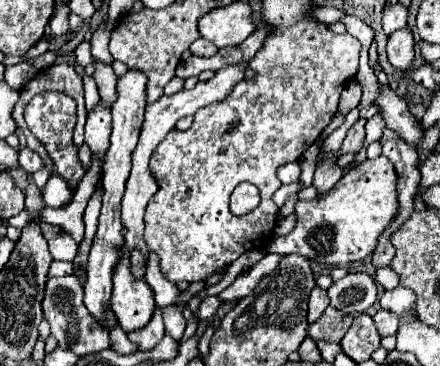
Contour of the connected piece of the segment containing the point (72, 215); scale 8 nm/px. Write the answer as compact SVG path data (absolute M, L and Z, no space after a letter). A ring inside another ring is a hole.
M93 156L91 168L83 176L81 186L77 186L77 192L75 192L71 204L67 204L63 208L43 208L39 212L39 220L35 220L35 222L47 222L47 224L55 224L55 226L63 228L79 244L83 240L83 212L85 212L85 206L87 206L91 194L95 192L95 182L99 176L101 176L101 160Z

